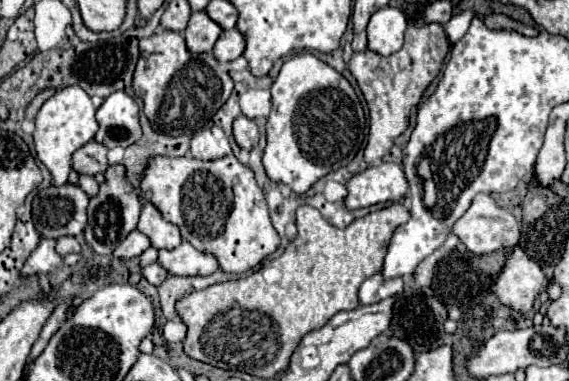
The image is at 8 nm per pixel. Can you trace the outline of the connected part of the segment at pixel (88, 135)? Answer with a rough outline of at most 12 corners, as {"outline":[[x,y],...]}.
{"outline":[[80,86],[58,90],[36,114],[34,146],[56,186],[72,154],[98,130]]}

